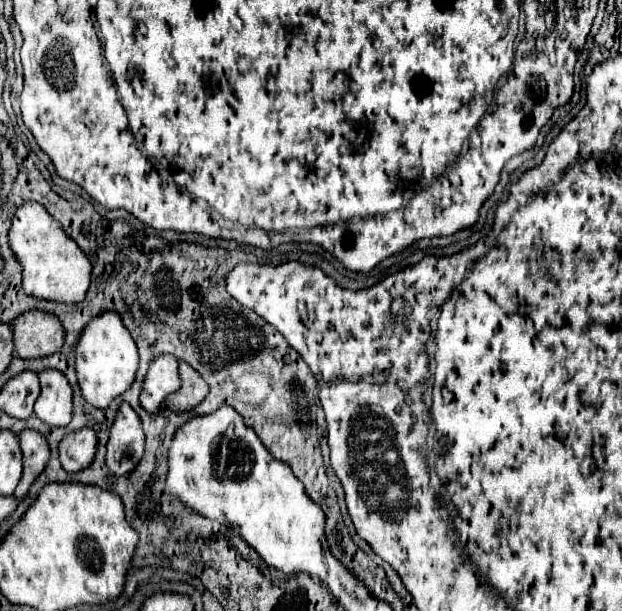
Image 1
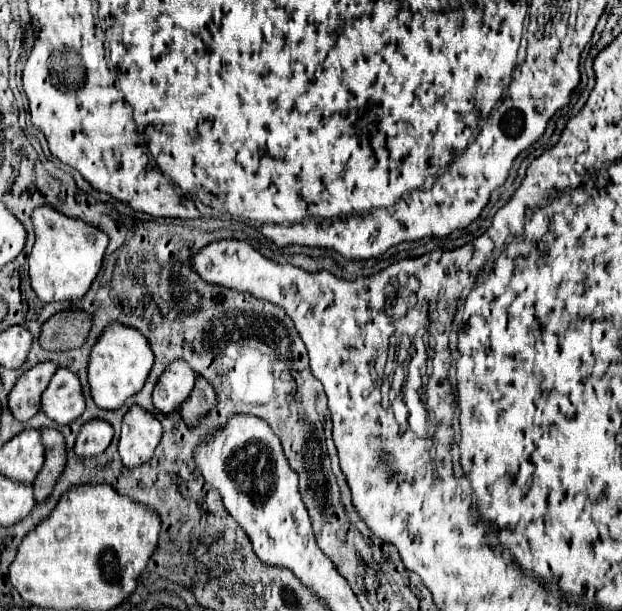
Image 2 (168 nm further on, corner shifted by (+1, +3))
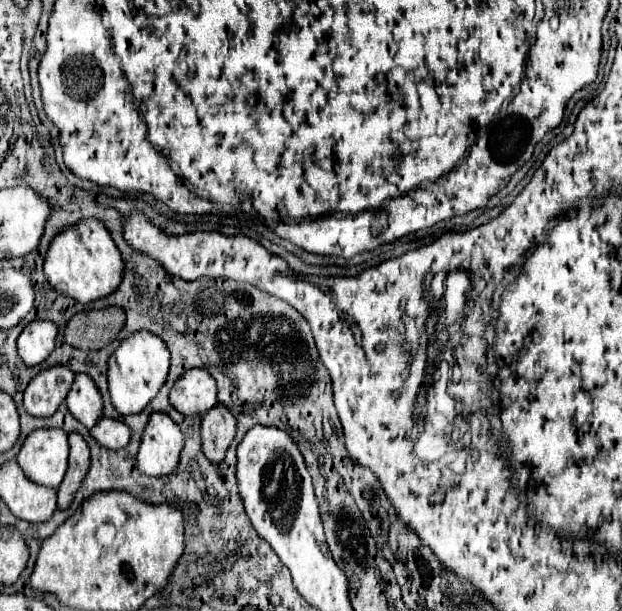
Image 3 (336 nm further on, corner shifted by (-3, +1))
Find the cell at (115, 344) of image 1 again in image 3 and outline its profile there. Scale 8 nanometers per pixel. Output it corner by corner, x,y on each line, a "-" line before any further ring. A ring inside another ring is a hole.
137,331
131,337
123,339
117,351
109,357
107,365
107,381
109,381
109,395
113,407
121,415
139,413
145,409
145,405
159,393
161,385
165,383
167,371
169,371
169,351
165,343
149,331

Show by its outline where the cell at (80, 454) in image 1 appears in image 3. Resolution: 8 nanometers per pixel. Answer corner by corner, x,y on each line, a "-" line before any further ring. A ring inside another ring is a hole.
101,417
91,429
91,437
105,449
123,449
129,443
129,427
117,419

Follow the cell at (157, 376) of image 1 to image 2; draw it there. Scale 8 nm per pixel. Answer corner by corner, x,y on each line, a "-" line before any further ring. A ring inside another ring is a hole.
173,361
153,389
153,405
161,413
173,413
185,403
195,385
195,371
185,361

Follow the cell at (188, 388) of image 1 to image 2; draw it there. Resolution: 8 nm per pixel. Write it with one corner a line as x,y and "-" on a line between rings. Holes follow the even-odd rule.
197,377
193,395
183,403
183,407
179,407
179,413
189,427
195,427
195,425
199,425
201,417
207,415
215,405
217,405
217,393
215,393
213,385
209,381
205,381
203,377

